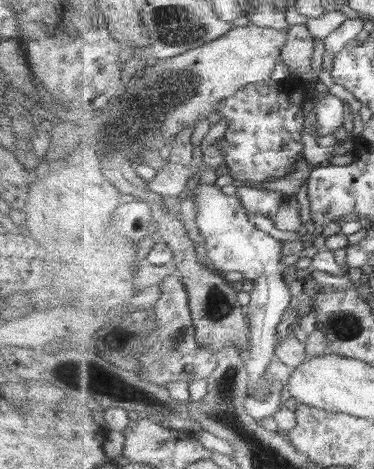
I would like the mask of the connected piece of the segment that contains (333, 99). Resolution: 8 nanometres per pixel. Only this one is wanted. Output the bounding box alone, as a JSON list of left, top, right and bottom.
[315,94,344,136]

